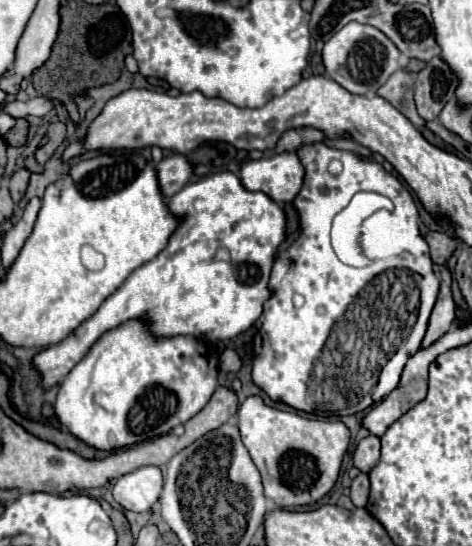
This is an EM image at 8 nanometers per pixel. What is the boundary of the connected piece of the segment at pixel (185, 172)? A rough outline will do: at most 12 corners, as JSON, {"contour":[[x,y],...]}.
{"contour":[[169,154],[157,164],[165,198],[177,194],[195,166],[185,154]]}

